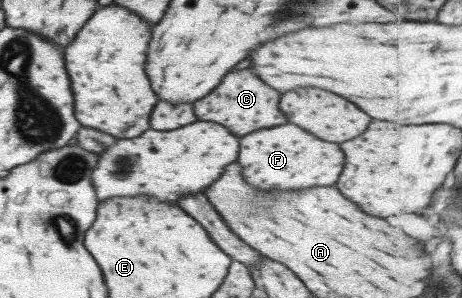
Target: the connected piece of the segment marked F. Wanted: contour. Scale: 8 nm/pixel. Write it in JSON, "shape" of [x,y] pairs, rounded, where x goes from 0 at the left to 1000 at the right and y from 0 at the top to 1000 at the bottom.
{"shape":[[[606,416],[576,436],[550,436],[515,466],[513,537],[532,611],[552,634],[645,638],[649,624],[714,624],[727,611],[745,523],[732,483],[684,470],[636,416]]]}

